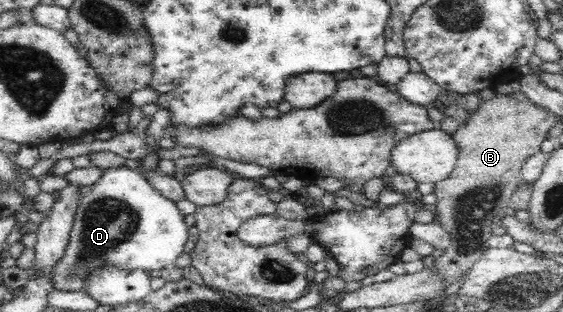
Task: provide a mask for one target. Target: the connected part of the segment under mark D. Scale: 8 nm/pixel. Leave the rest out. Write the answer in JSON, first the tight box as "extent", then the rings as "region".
{"extent":[53,165,189,291],"region":[[[120,165],[104,170],[98,183],[84,194],[76,208],[76,215],[70,230],[70,241],[62,261],[53,269],[53,289],[78,291],[82,290],[83,278],[100,265],[118,265],[125,269],[142,269],[147,273],[153,269],[164,269],[172,266],[184,252],[188,241],[189,226],[184,222],[184,215],[178,210],[176,202],[160,194],[138,172]]]}

